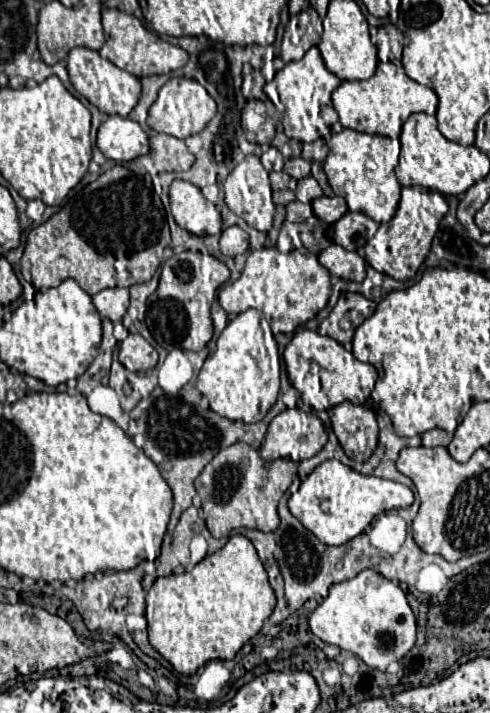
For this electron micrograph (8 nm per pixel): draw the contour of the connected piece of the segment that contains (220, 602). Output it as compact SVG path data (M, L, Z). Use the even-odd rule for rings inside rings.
M234 535L214 555L204 557L192 571L158 577L146 595L150 645L182 675L194 675L212 659L234 659L276 607L266 569L252 541Z

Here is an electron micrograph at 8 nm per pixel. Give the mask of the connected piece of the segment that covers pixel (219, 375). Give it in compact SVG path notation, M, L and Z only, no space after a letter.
M258 309L236 315L216 341L216 351L204 361L196 387L208 399L210 409L230 421L256 423L276 403L280 391L281 356L270 323Z

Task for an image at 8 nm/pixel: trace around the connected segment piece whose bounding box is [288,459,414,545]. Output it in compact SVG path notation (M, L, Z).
M328 459L302 481L296 495L290 497L288 507L290 513L300 519L300 523L322 543L344 545L346 541L360 535L378 513L404 509L412 503L414 495L406 485L374 475L362 475L338 459Z

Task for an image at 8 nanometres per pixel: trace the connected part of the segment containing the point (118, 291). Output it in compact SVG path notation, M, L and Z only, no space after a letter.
M112 287L112 289L104 289L100 293L96 293L92 297L98 313L110 321L120 321L130 305L130 297L128 297L128 289L122 287Z

